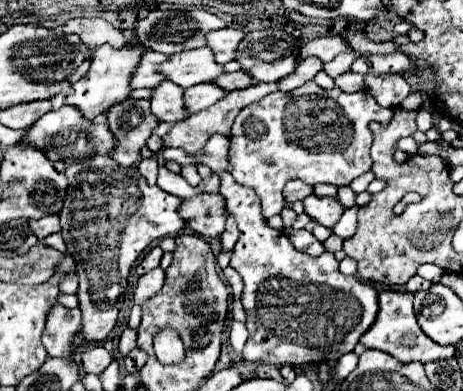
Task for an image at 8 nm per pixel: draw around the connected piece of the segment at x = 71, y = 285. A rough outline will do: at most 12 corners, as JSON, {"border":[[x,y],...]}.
{"border":[[77,274],[63,276],[59,290],[65,294],[77,292]]}

